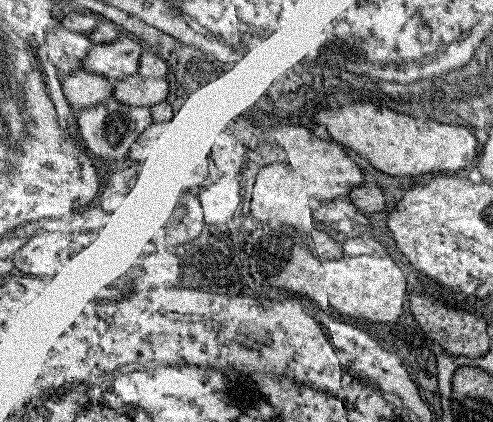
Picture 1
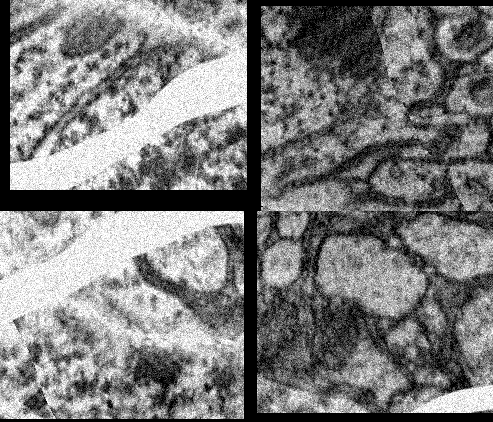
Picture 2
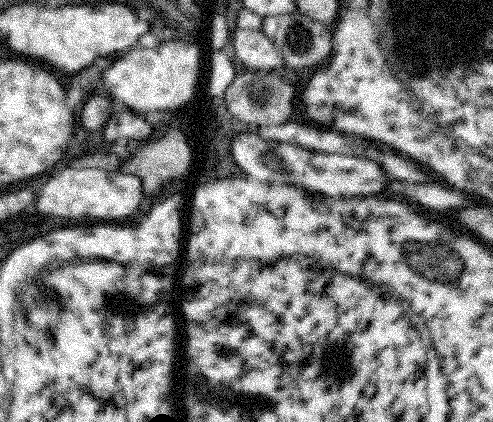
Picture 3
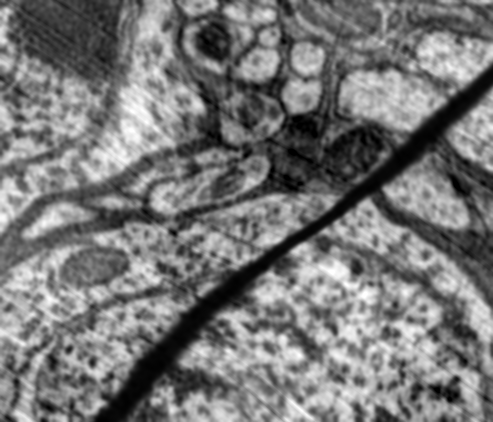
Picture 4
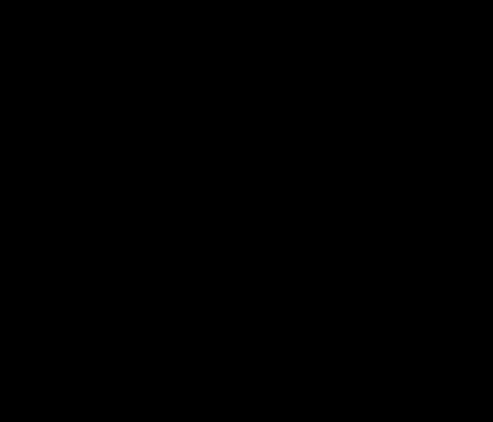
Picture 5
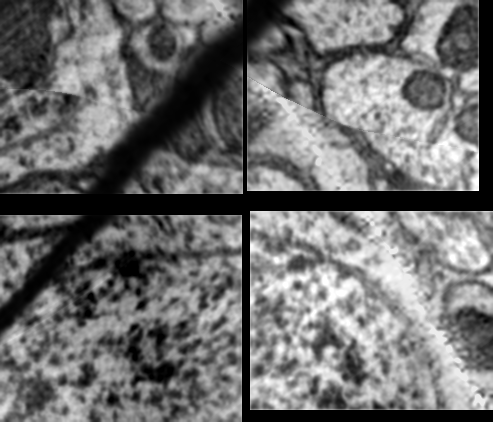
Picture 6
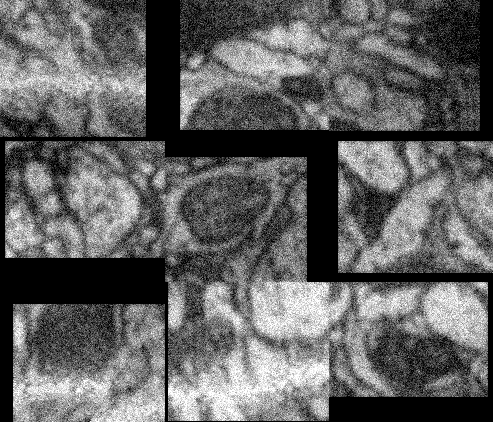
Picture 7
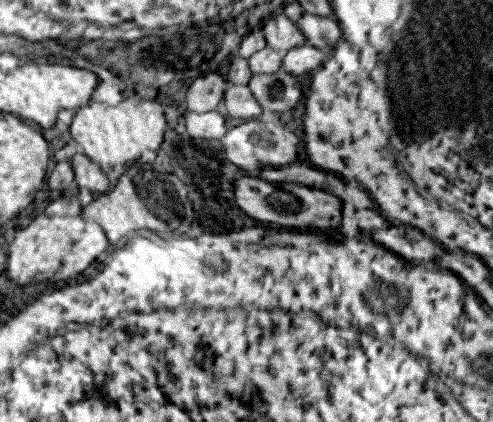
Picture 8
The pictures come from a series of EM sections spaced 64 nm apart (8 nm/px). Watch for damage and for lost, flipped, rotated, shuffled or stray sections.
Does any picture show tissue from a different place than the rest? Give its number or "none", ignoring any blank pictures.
7

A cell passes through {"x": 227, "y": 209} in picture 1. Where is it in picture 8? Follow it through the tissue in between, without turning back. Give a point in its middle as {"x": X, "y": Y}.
{"x": 207, "y": 127}

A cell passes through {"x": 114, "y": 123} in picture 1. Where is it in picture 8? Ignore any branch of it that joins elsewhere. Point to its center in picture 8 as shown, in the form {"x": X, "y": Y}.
{"x": 278, "y": 92}

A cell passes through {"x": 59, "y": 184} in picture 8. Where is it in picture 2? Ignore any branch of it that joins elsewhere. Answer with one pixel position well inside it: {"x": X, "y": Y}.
{"x": 430, "y": 314}

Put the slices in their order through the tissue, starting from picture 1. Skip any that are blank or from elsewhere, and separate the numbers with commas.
1, 2, 3, 4, 6, 8

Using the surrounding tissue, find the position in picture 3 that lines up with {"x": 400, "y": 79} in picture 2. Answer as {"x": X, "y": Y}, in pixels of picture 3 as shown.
{"x": 354, "y": 102}

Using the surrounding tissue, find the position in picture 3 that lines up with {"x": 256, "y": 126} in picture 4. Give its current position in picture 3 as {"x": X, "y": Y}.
{"x": 250, "y": 102}

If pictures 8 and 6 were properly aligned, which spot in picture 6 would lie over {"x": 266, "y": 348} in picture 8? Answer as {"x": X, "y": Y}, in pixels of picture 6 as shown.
{"x": 152, "y": 289}

